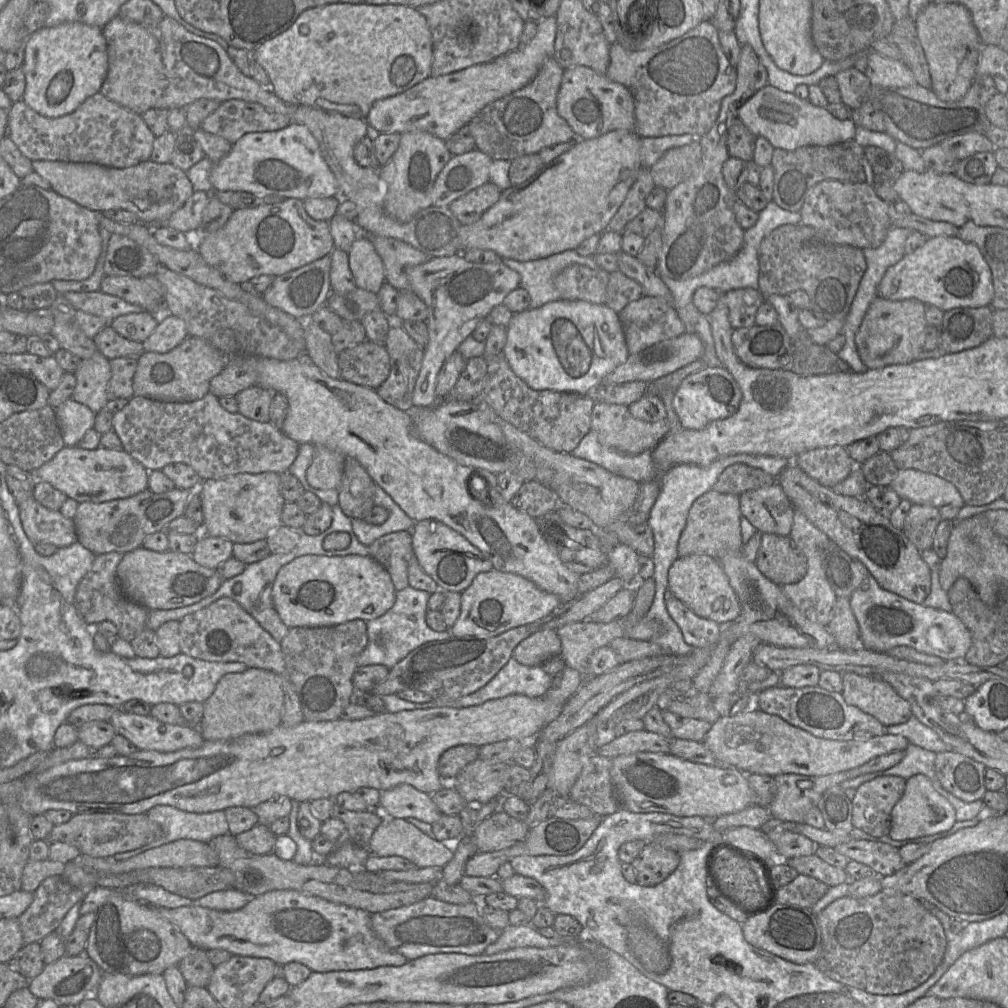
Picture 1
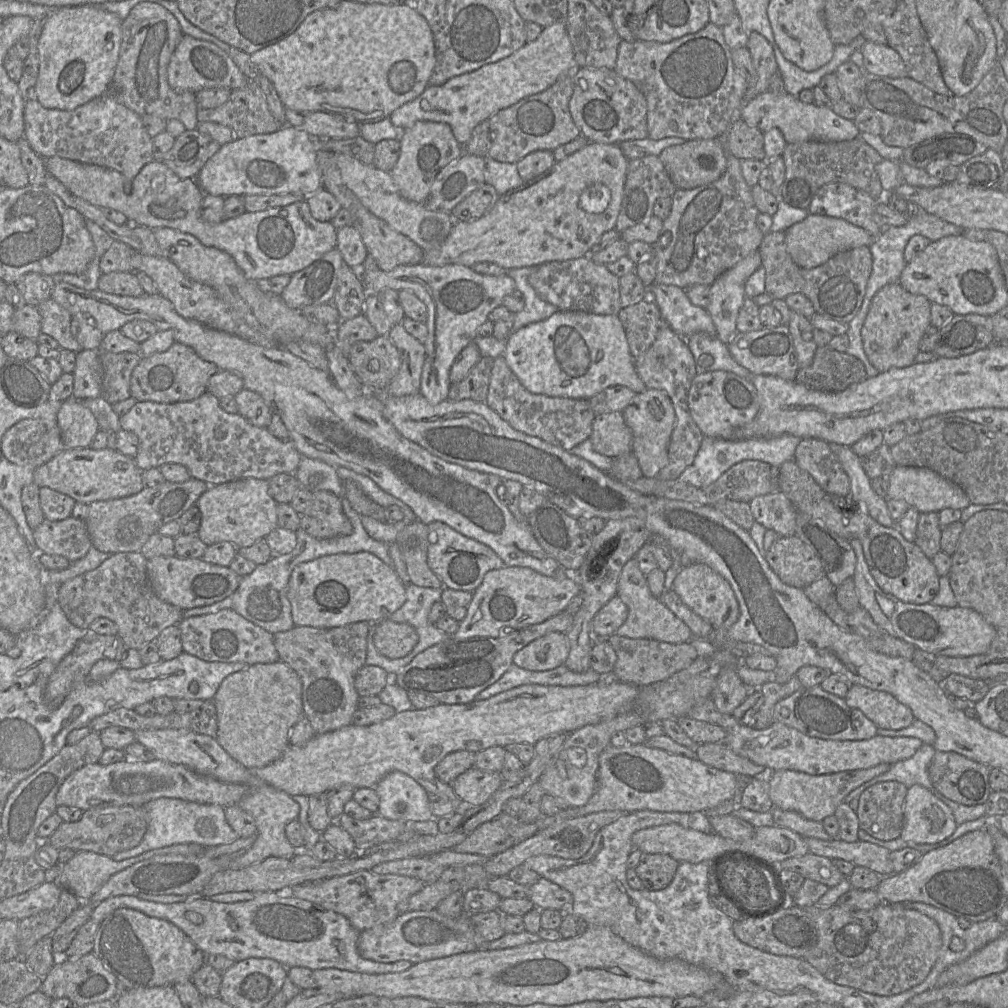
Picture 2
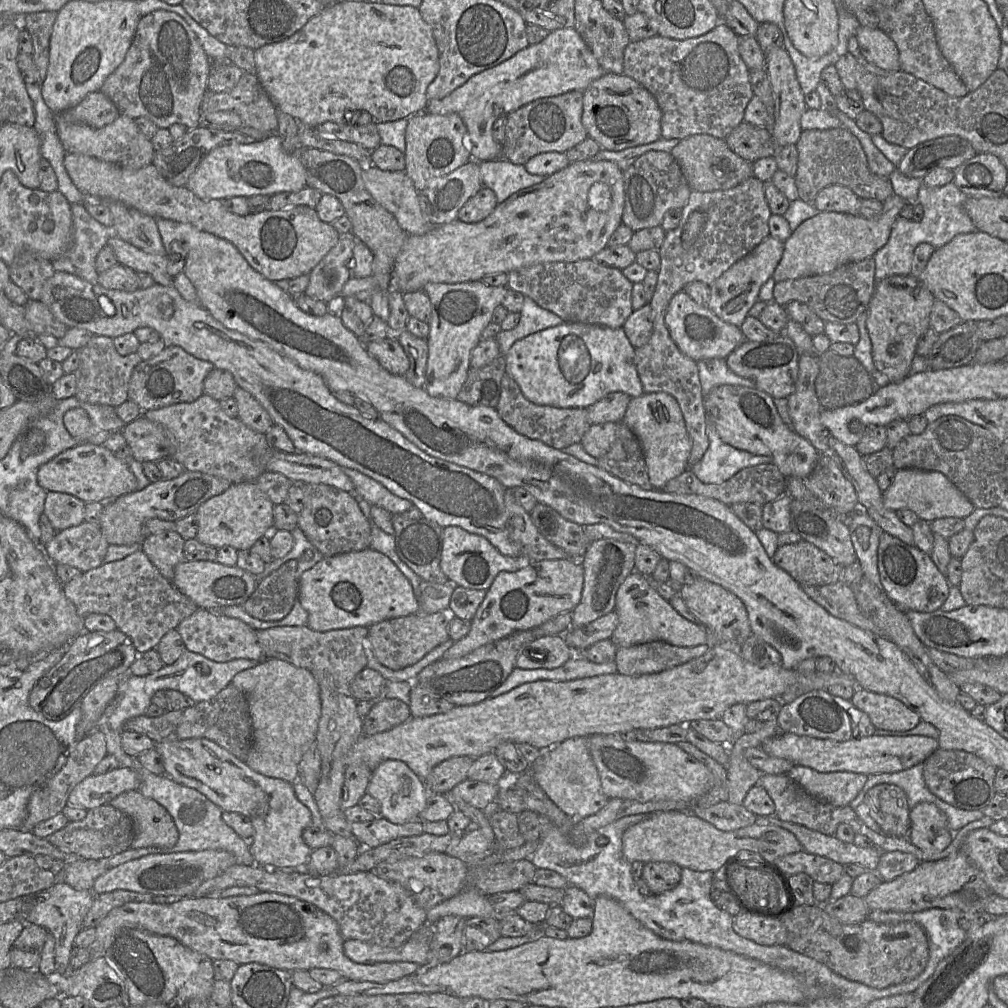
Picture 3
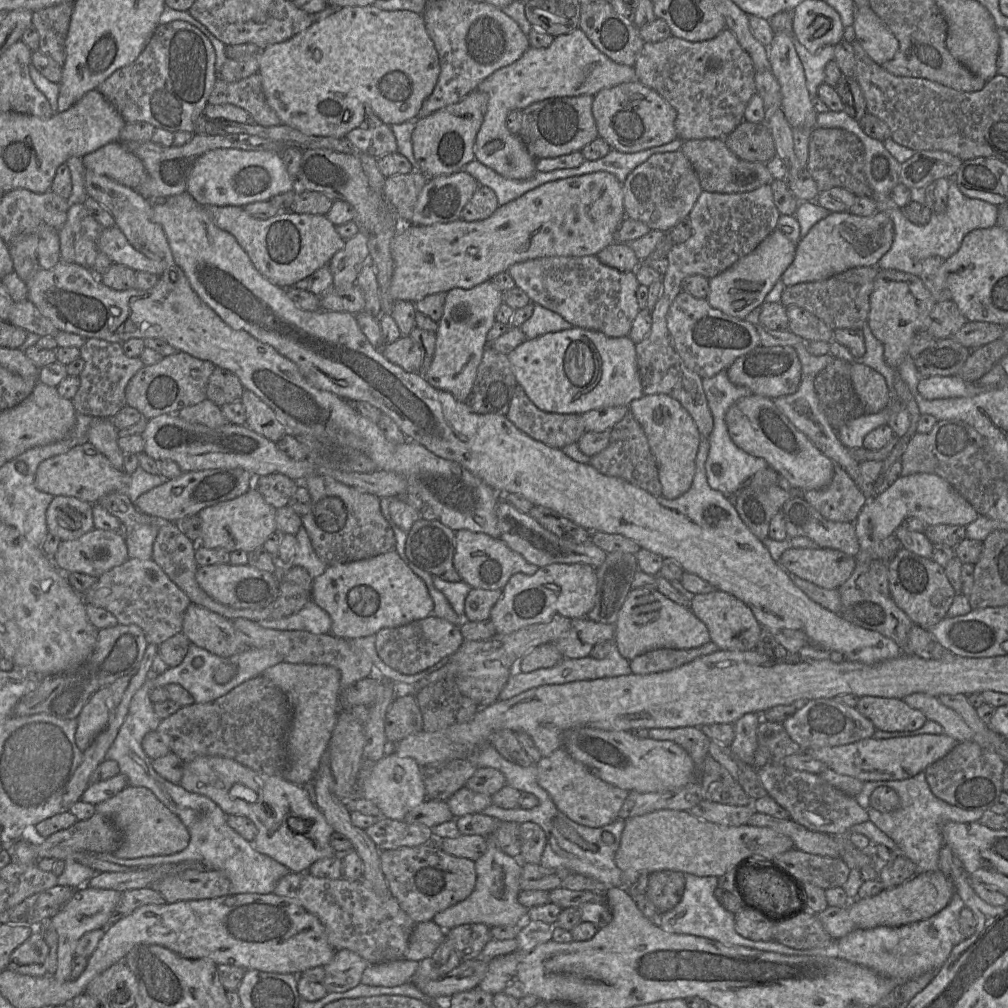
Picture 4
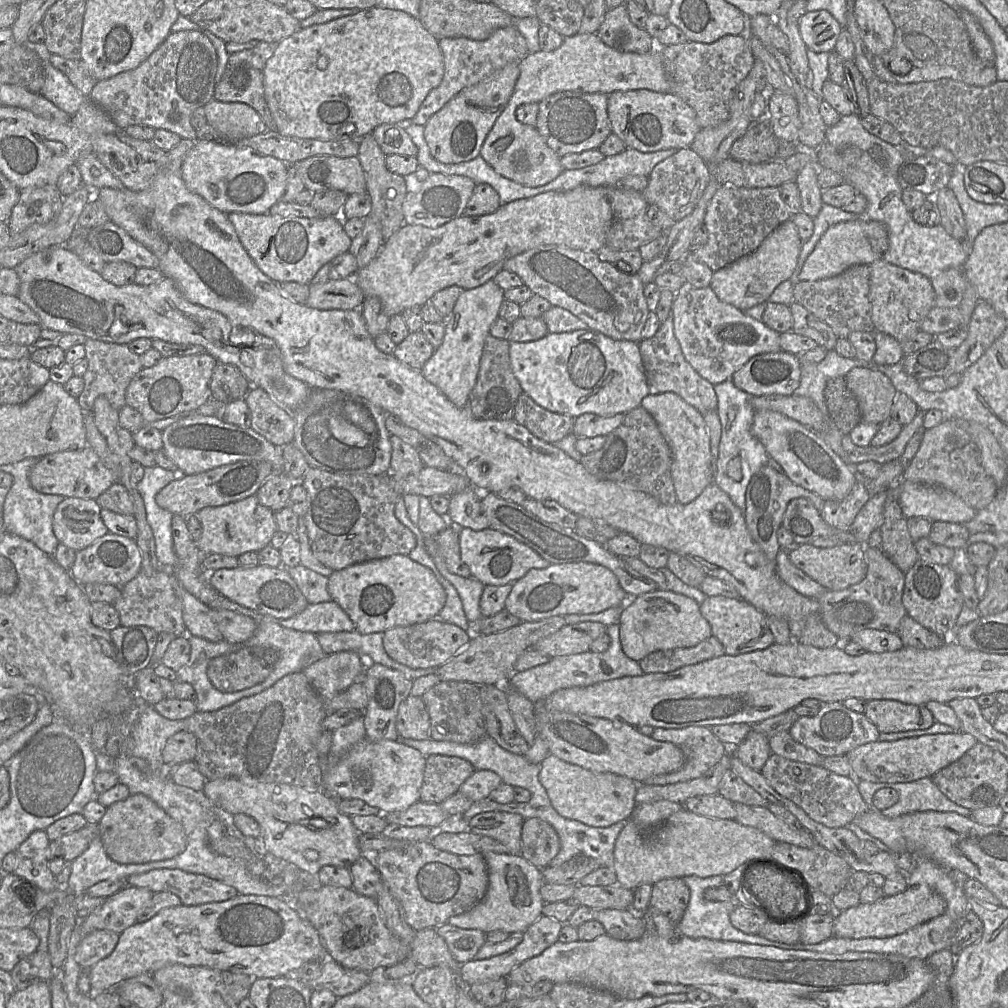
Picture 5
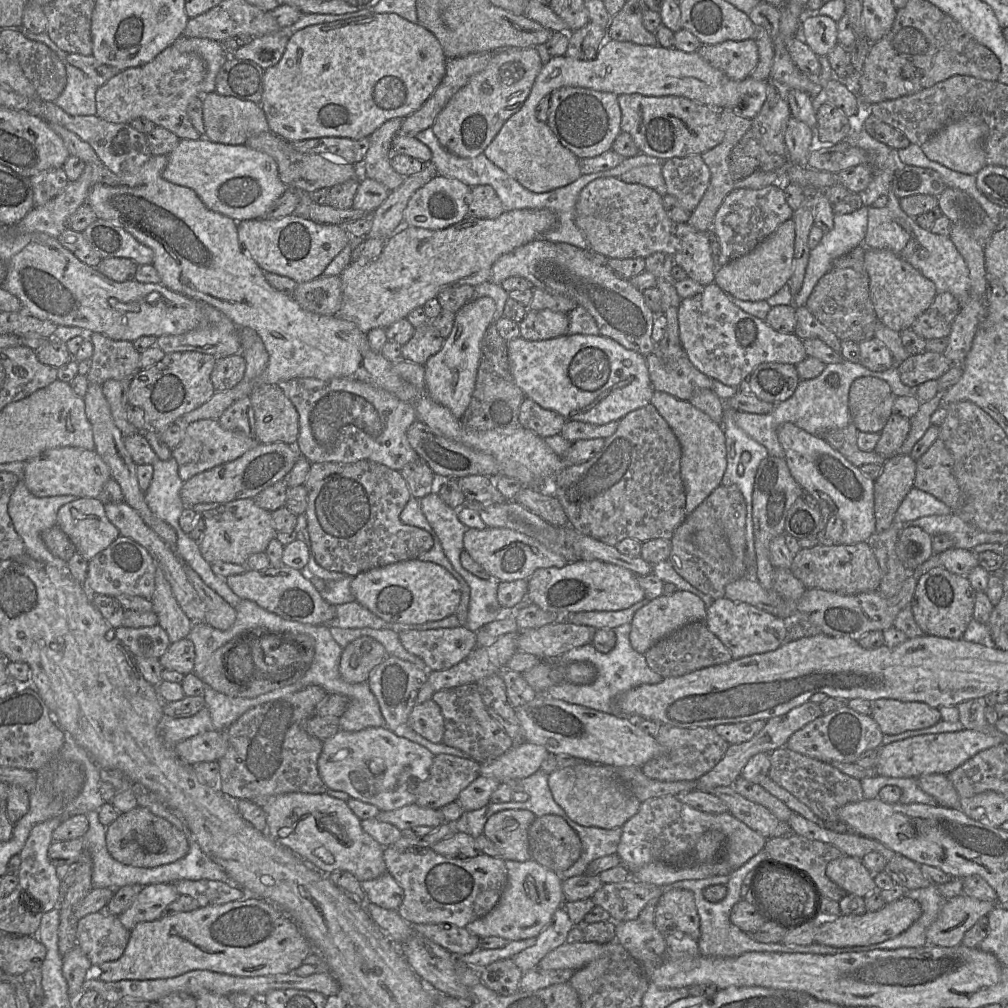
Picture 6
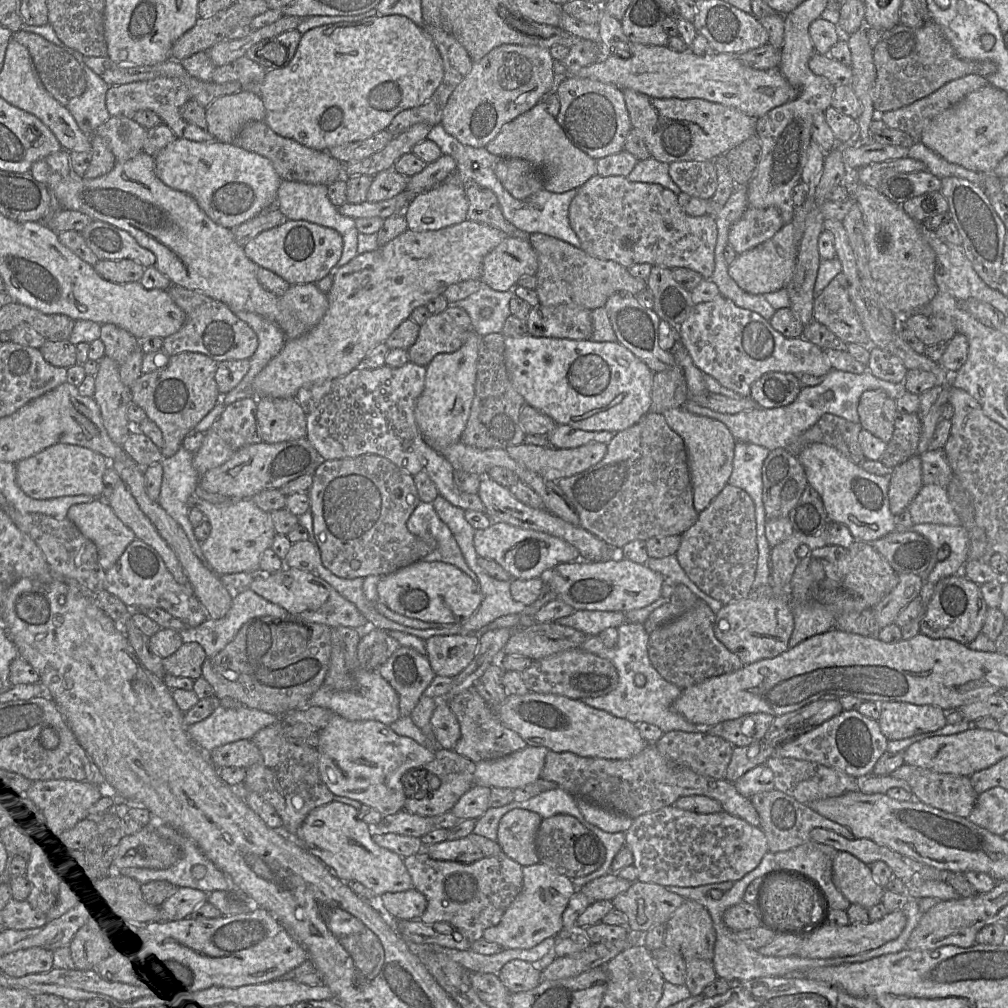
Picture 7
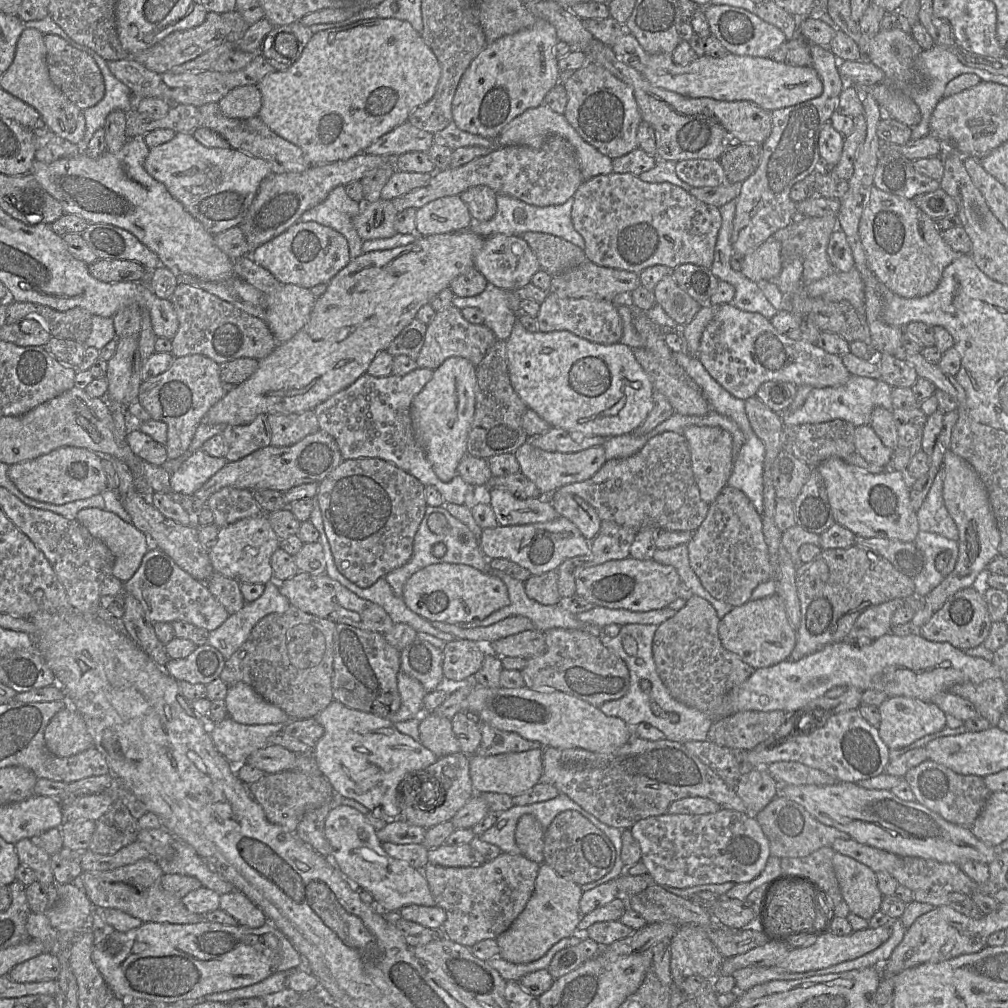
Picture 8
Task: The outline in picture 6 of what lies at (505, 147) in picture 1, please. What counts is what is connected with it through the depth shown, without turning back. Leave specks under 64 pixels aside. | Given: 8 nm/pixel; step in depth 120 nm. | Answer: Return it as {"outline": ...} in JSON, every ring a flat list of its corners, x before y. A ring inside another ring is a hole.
{"outline":[[564,86,550,94,547,125,559,142,579,159,598,156,611,149,612,143,621,132,621,110,618,95,610,92,597,91,578,86]]}

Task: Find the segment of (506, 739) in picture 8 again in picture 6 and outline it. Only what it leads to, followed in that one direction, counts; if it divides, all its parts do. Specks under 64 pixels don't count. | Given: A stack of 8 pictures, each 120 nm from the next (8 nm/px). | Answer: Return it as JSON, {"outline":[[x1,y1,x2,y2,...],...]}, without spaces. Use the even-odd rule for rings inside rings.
{"outline":[[476,683,437,691,432,699,441,709,444,718,442,742,457,748,478,763,496,759,514,747,503,727,488,713]]}

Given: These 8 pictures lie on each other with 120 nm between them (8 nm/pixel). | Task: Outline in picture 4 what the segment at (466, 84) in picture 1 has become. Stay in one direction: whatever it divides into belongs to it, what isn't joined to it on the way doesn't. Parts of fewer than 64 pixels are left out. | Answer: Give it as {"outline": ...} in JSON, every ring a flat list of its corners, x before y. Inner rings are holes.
{"outline":[[579,28,555,37,547,48,529,47,518,60,489,75,474,90,489,95,487,110,474,144,475,159,506,178,529,179,536,172,536,159,529,154,521,138,507,129,505,121,511,111,523,110,548,98,594,96,602,89,637,81,634,67,612,61]]}

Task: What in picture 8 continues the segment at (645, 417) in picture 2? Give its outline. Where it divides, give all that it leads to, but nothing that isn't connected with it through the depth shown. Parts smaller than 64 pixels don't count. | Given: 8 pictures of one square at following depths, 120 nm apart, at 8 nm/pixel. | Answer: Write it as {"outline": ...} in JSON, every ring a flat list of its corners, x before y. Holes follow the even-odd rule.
{"outline":[[689,426,682,435,685,437,691,455,692,470,701,499,711,504,727,481,732,472,732,436,724,429,716,426]]}

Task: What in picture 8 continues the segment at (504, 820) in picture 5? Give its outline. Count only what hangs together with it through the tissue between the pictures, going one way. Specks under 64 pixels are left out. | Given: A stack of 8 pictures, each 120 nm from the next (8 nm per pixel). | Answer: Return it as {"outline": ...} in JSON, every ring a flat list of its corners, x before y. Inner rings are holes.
{"outline":[[532,814,522,815,516,826,515,841,521,854,538,864,544,862,544,829]]}

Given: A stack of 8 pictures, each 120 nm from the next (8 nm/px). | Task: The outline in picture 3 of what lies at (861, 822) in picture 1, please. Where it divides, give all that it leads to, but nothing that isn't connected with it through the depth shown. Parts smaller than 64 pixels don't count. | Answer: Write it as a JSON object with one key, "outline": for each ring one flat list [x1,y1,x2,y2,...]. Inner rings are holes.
{"outline":[[878,784,864,797,869,814,890,837,907,837,910,828,909,806,905,792,894,784]]}

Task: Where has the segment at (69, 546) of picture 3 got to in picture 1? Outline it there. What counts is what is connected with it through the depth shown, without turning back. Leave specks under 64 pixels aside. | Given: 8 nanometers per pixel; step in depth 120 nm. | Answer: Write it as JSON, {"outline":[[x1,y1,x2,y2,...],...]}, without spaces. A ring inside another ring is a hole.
{"outline":[[34,497,19,503,18,507,23,529,33,544,49,543,63,548,77,542,73,519,46,508]]}

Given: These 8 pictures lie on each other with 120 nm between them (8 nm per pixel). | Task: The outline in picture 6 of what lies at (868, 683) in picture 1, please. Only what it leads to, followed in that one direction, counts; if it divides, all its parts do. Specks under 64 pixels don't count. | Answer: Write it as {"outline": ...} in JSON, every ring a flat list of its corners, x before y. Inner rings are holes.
{"outline":[[892,698,871,702,871,717,886,735,928,728,941,720,939,710,924,702,905,702]]}

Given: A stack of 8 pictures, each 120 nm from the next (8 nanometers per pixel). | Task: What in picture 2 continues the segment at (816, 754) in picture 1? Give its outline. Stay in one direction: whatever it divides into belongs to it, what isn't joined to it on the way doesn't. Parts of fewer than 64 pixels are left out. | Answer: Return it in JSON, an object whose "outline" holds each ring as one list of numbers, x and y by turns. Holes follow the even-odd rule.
{"outline":[[777,721,762,730,740,723,726,731,723,743,735,754,764,766,768,771,793,770,810,775,866,769,881,763,894,764,910,758,923,745,915,737,878,734,866,740,826,740,808,736]]}

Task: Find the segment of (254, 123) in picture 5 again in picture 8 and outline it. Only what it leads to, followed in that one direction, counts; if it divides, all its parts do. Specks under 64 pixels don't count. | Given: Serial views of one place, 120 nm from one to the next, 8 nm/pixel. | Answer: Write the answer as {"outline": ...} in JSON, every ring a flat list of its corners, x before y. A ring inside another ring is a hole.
{"outline":[[257,85,240,86,218,101,221,113,234,119,249,119,258,115,262,97]]}

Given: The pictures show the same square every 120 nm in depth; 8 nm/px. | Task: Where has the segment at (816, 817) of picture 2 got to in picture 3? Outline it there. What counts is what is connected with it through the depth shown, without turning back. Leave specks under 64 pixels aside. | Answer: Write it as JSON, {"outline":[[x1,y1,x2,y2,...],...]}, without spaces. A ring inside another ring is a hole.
{"outline":[[794,765,787,775,811,796,836,807,848,806,868,779,865,774,846,771,822,773,799,765]]}

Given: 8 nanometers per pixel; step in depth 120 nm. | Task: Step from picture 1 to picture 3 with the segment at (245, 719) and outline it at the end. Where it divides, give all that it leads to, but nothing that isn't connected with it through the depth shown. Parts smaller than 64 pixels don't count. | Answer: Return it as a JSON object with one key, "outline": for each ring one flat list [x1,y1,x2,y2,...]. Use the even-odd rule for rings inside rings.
{"outline":[[265,658,257,666,236,674,231,684,247,698,252,725,252,746,245,763,255,772,267,777,295,783,299,780,299,763,308,749,316,744,316,733,321,716,319,685,311,672,275,659]]}

